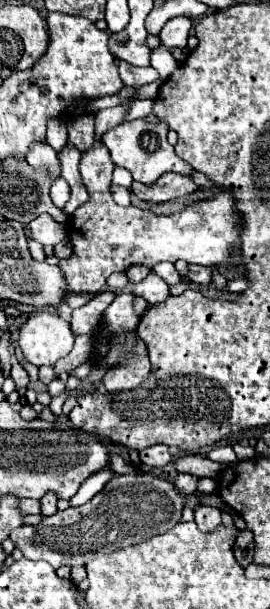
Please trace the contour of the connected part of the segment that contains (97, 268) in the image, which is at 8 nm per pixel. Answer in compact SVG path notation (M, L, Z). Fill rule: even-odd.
M96 143L82 155L80 173L90 193L90 201L78 207L70 219L68 235L74 245L74 253L60 261L60 269L66 277L72 293L100 293L106 285L106 277L116 271L126 271L130 265L144 265L152 269L160 261L176 263L178 259L198 265L230 265L234 261L234 247L240 243L242 215L236 211L230 191L220 191L212 199L194 201L178 213L156 215L138 207L120 207L110 193L114 163L108 149Z

